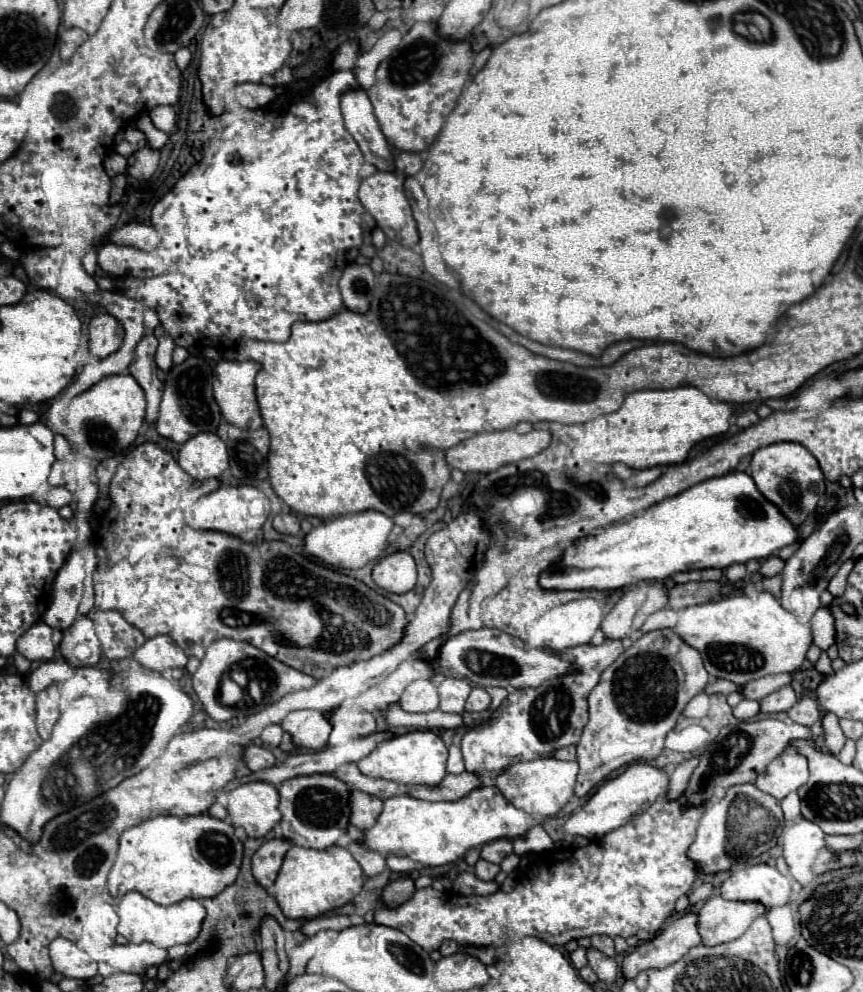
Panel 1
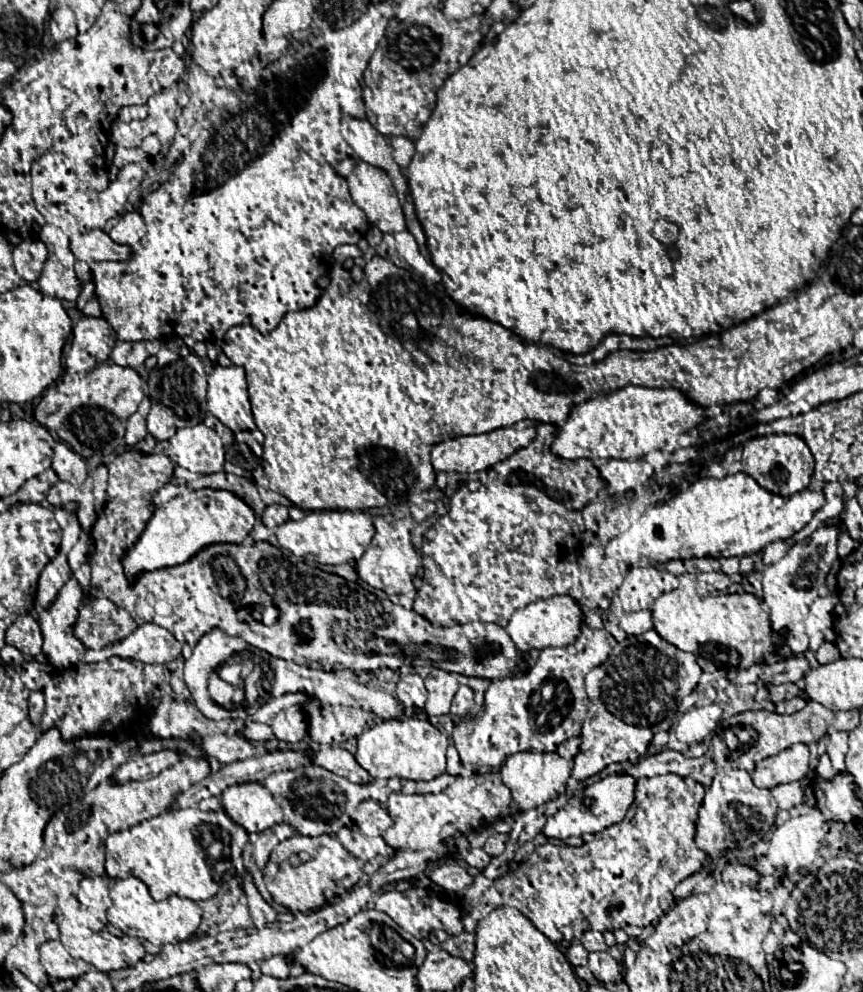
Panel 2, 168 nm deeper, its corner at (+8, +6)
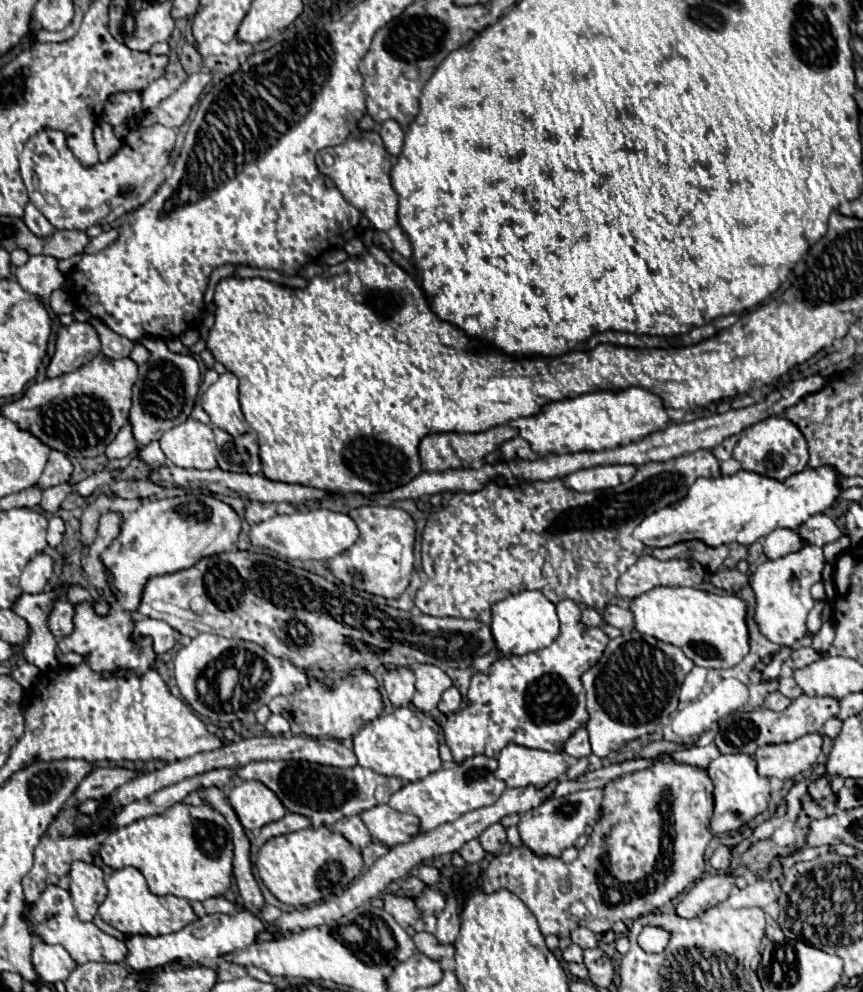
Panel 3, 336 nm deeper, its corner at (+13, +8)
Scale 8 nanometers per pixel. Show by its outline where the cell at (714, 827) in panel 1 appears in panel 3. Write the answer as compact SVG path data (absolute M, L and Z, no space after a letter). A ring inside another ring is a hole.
M722 755L714 759L708 767L708 775L714 785L714 815L710 819L710 831L714 835L726 831L738 831L742 825L750 823L756 815L768 809L770 801L770 781L756 773L756 761L748 755Z

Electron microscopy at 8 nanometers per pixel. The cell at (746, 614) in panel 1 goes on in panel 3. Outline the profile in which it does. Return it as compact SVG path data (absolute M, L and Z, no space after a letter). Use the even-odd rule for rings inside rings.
M654 587L632 599L630 611L634 613L636 631L676 645L698 667L728 669L748 655L746 601L735 594L711 593L694 587Z

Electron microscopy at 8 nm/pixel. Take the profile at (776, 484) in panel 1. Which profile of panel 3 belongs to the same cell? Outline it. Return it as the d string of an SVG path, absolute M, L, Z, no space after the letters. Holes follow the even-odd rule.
M768 417L756 425L744 429L744 435L734 447L734 459L742 463L742 469L784 481L794 473L800 473L808 465L808 449L800 429L782 417Z

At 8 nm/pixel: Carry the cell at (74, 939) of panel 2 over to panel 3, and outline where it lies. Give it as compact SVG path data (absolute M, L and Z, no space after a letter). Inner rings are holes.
M48 885L46 891L42 893L40 901L36 905L32 905L28 919L32 923L32 929L38 937L42 937L42 941L46 943L58 943L62 945L70 957L78 963L84 965L88 961L98 961L98 963L122 963L124 957L128 955L128 947L124 941L118 941L116 937L106 935L104 931L100 931L94 923L84 923L76 917L70 893L56 887L56 885Z

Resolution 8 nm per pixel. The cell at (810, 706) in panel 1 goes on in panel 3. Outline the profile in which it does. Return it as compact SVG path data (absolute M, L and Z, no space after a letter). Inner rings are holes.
M778 691L770 693L770 695L766 697L766 701L764 701L764 707L770 709L770 711L784 711L788 705L790 705L790 699L784 697L784 695L778 693Z

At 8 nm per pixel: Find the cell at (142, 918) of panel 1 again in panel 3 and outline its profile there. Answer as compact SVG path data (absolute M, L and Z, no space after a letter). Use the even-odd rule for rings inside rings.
M124 867L120 871L114 871L110 879L106 881L108 895L106 901L98 907L98 915L116 927L118 931L136 935L144 933L148 937L160 937L160 933L176 933L176 929L184 929L184 925L190 925L196 919L194 909L186 899L174 897L174 895L152 895L146 887L144 875L134 867Z

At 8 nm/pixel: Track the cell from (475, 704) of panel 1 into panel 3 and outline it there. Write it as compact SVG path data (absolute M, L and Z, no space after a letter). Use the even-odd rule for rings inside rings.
M450 687L450 689L442 695L442 699L440 699L440 703L438 703L438 709L440 709L444 715L450 715L450 713L454 713L456 709L460 709L460 705L462 705L460 691L458 691L456 687Z

